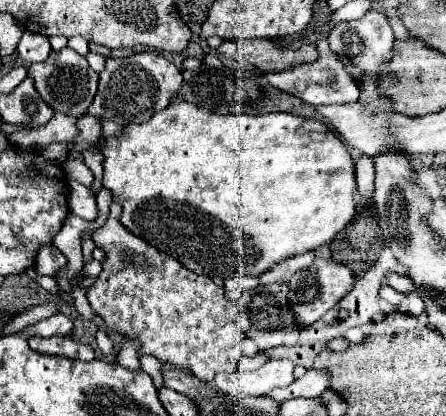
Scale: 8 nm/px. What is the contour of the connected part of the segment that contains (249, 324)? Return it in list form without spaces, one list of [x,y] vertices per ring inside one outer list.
[[[271,283],[271,285],[257,285],[255,289],[247,289],[243,291],[241,299],[239,299],[239,313],[235,317],[235,323],[237,327],[247,335],[251,337],[253,341],[257,341],[261,345],[261,349],[269,349],[269,347],[275,347],[275,345],[283,345],[285,339],[279,337],[279,335],[273,335],[275,331],[285,331],[285,333],[291,333],[291,331],[299,331],[301,329],[301,323],[299,319],[295,317],[295,313],[291,311],[291,303],[287,299],[289,295],[289,283]]]

